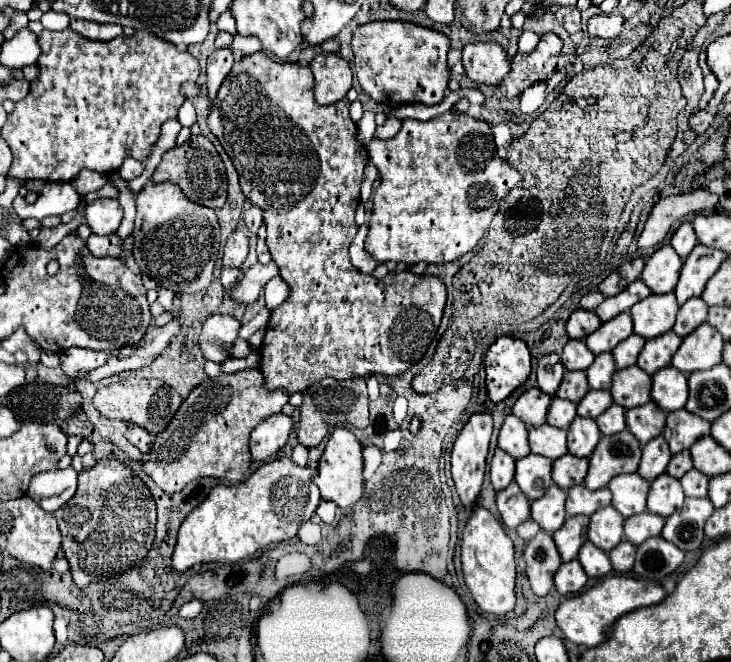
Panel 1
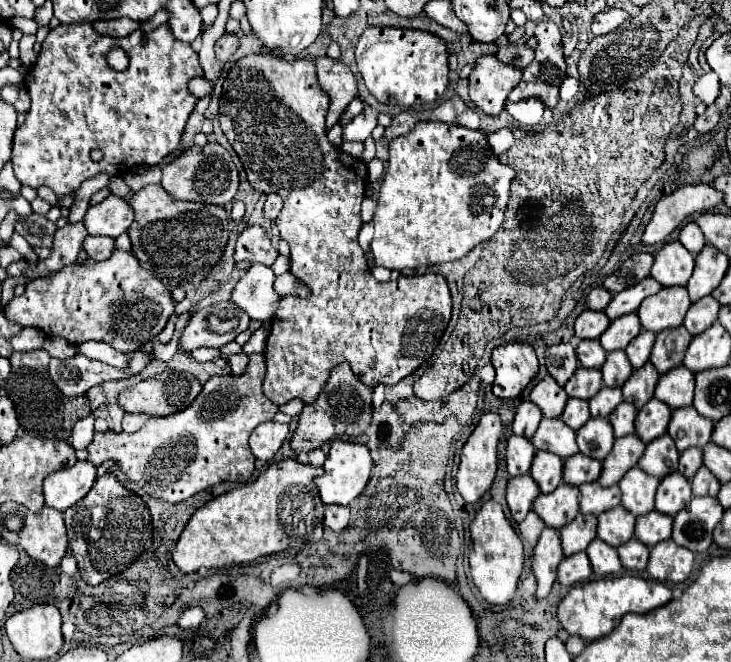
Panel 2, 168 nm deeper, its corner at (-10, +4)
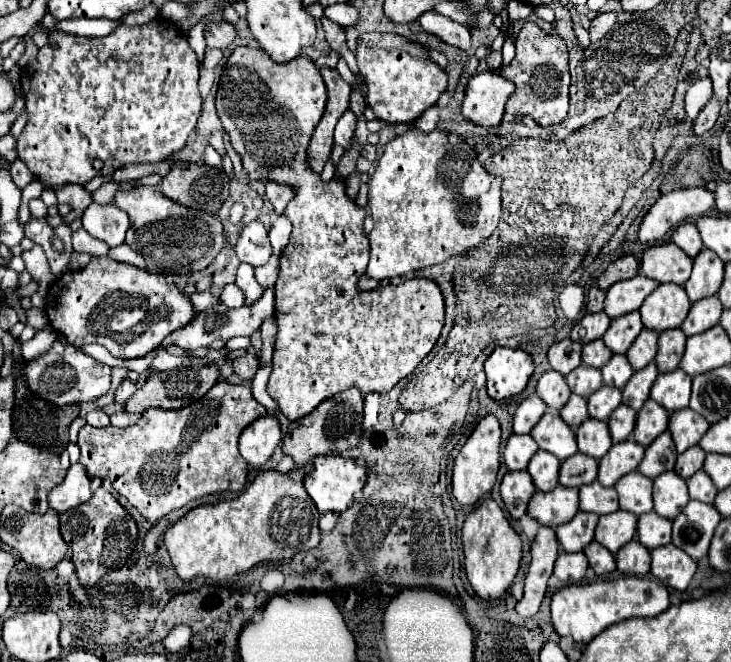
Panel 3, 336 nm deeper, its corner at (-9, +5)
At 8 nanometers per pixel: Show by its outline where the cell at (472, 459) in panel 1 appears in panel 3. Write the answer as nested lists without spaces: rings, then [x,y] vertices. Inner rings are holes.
[[[487,415],[485,419],[479,421],[475,431],[471,433],[467,443],[461,447],[459,455],[455,457],[451,493],[461,505],[475,505],[495,485],[495,477],[499,471],[499,441],[501,441],[499,421],[493,415]]]

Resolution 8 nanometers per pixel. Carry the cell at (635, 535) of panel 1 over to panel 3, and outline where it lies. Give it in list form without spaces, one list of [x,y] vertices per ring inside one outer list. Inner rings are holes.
[[[655,511],[641,515],[639,527],[637,527],[637,539],[649,551],[669,545],[671,543],[671,521],[659,517]]]

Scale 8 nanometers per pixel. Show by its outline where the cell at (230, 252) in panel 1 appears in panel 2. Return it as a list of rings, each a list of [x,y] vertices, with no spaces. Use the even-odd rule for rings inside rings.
[[[248,226],[236,242],[236,254],[234,260],[248,260],[248,262],[260,262],[264,266],[272,266],[278,252],[274,250],[270,238],[266,236],[262,226]]]

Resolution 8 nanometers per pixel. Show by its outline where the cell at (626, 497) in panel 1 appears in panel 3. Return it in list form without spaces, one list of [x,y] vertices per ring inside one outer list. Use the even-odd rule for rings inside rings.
[[[631,471],[629,475],[623,475],[615,483],[615,489],[619,493],[619,507],[637,517],[649,513],[653,509],[651,487],[653,487],[653,479],[641,475],[639,471]]]

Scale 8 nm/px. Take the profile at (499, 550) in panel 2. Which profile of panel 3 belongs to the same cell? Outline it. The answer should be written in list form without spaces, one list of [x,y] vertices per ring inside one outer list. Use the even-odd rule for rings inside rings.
[[[483,499],[481,505],[467,515],[461,529],[461,541],[465,553],[465,573],[471,587],[485,601],[499,599],[513,583],[521,561],[521,539],[509,525],[503,509],[493,499]]]

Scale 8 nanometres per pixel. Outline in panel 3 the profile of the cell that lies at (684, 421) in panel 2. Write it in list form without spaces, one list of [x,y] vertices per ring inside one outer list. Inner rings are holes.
[[[689,409],[675,411],[669,417],[669,433],[673,437],[677,453],[683,453],[689,447],[697,445],[699,439],[707,433],[707,429],[709,429],[709,423],[705,423],[705,419],[701,419],[701,415],[697,415],[695,411],[689,411]]]

